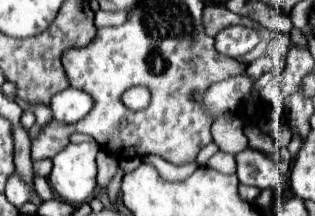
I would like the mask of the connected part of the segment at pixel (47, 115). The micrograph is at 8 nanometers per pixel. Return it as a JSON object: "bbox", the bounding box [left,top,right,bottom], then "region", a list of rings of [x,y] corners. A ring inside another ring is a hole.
{"bbox":[30,104,52,136],"region":[[[36,104],[34,106],[34,114],[36,114],[36,124],[30,128],[30,136],[34,136],[38,132],[38,128],[42,128],[42,124],[46,124],[46,122],[52,120],[52,112],[50,112],[48,106]]]}

